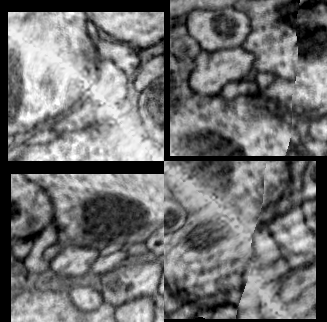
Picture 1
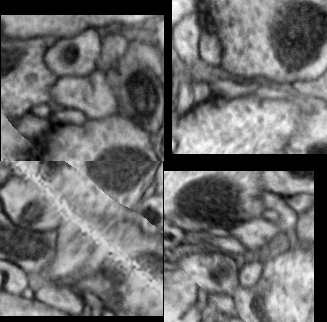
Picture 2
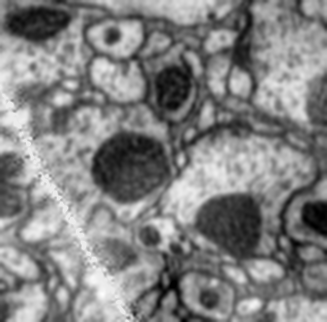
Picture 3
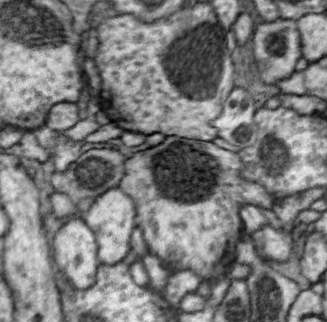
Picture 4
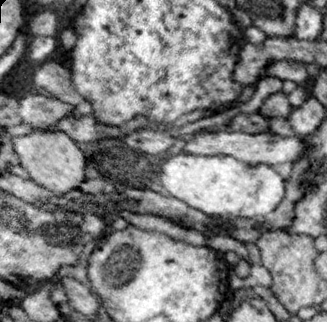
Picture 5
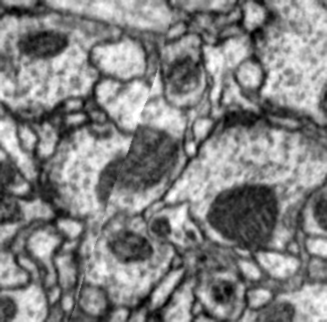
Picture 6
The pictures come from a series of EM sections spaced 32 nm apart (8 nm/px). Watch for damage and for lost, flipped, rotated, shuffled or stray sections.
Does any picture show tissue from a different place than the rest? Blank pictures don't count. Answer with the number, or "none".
5

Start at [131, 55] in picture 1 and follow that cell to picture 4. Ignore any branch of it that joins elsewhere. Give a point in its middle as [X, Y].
[31, 149]

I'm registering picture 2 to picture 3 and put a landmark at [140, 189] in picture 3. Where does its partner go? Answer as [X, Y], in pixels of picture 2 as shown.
[136, 175]

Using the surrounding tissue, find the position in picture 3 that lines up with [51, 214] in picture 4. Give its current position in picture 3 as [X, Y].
[159, 28]

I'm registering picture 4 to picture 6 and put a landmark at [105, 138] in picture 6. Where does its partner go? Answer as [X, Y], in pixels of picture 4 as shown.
[152, 218]

